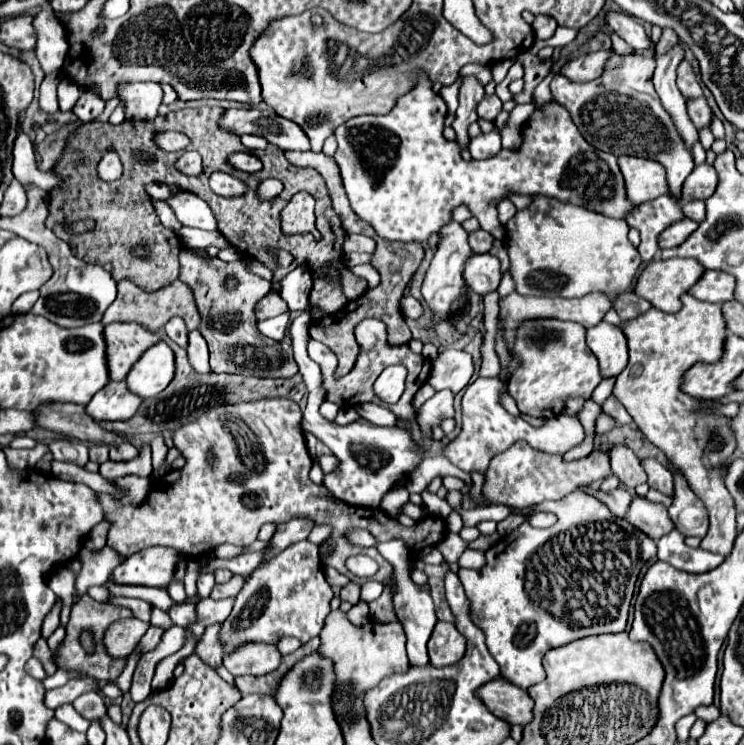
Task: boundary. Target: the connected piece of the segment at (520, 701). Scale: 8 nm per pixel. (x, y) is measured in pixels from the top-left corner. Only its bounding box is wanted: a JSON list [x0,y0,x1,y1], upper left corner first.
[479,677,533,725]

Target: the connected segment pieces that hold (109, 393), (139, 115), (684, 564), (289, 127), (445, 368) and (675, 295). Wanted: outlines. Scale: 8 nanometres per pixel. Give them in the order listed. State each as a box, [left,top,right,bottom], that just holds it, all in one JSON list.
[[87,381,143,421],[119,83,161,121],[657,529,723,573],[219,109,309,151],[427,349,473,393],[635,259,705,313]]

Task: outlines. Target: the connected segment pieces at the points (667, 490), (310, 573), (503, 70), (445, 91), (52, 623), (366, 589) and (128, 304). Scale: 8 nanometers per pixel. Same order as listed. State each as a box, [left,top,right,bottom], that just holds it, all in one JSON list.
[[643,459,673,497],[221,541,333,651],[491,58,517,83],[439,77,461,115],[43,599,63,639],[359,581,383,603],[103,279,201,331]]

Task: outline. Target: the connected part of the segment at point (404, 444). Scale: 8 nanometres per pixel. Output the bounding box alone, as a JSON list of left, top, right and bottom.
[289,313,425,509]

